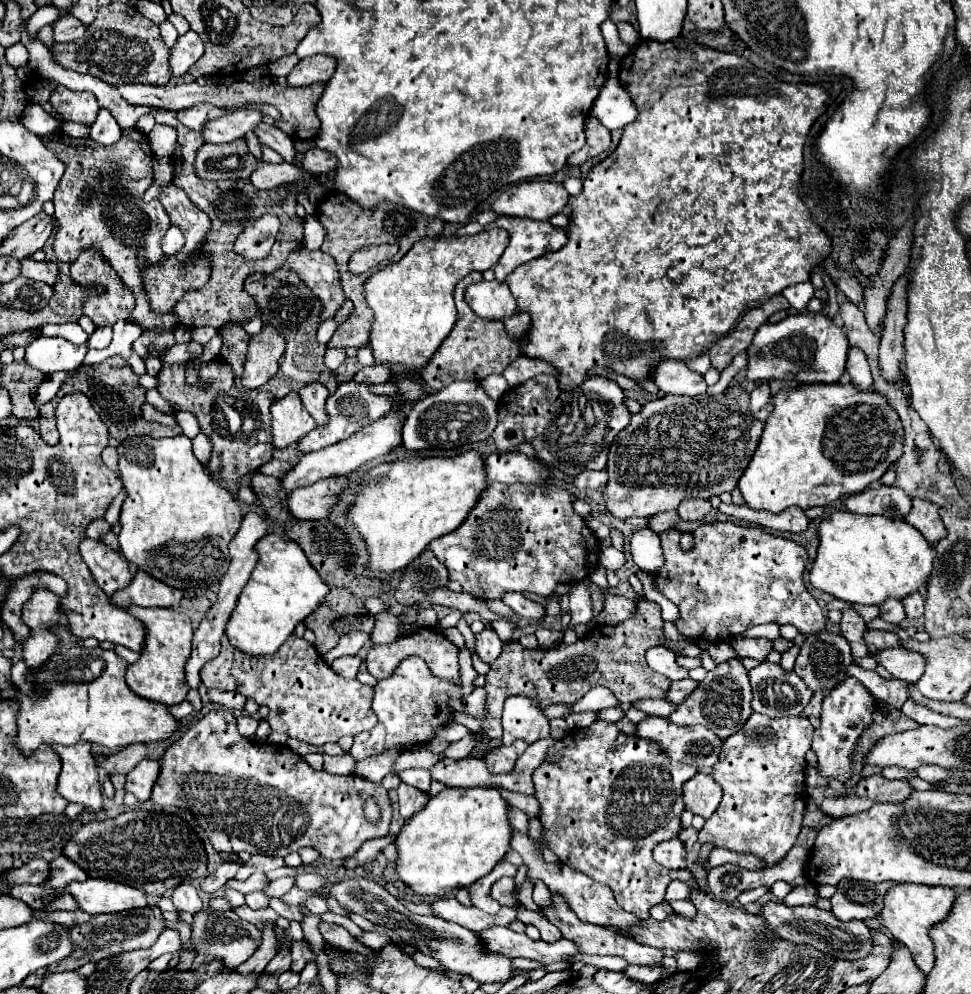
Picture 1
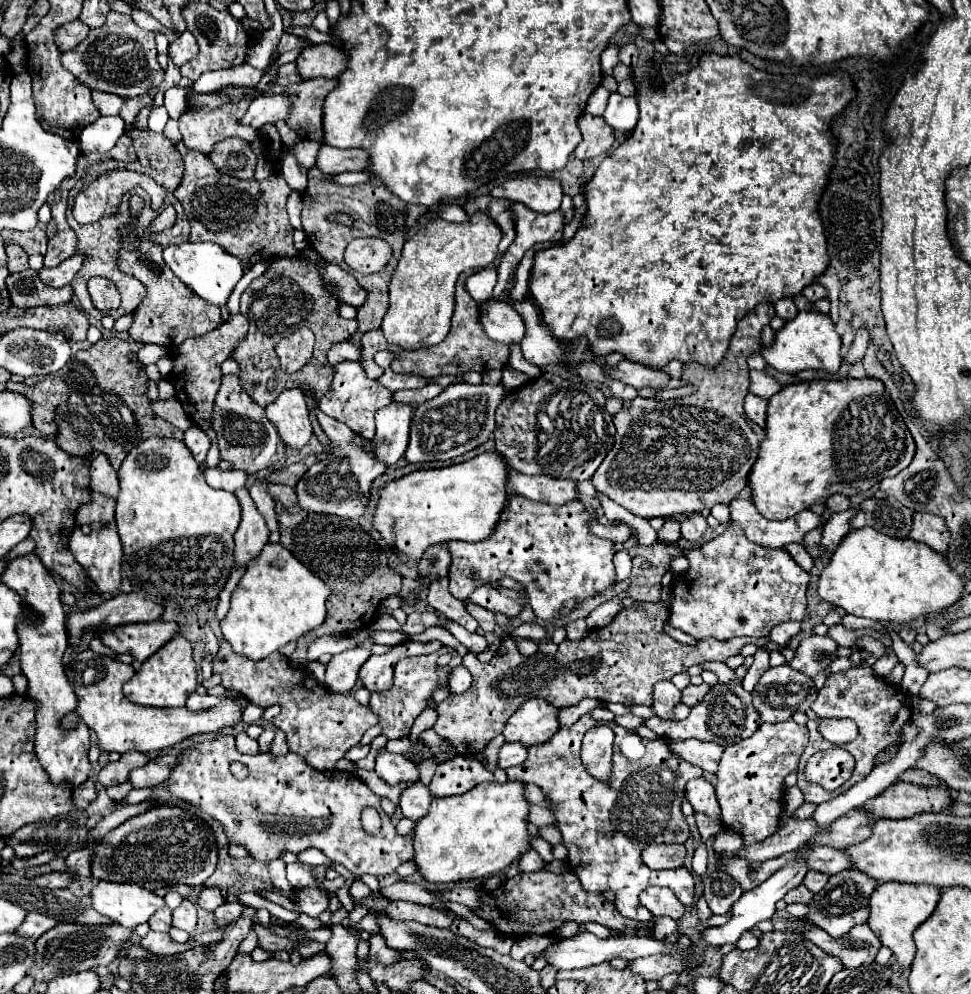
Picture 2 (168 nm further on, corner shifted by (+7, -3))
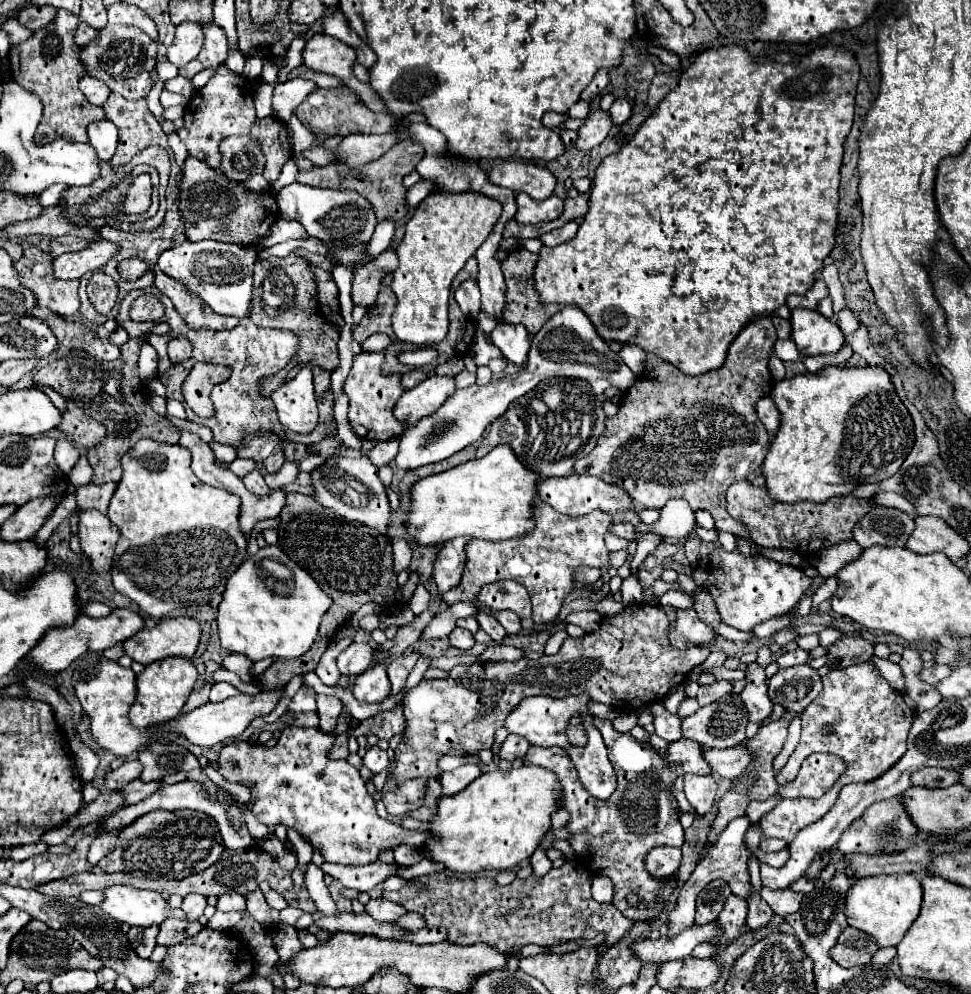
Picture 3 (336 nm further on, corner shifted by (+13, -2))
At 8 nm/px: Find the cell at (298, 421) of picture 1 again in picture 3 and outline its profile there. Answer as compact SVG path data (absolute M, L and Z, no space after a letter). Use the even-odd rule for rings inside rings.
M303 366L293 380L287 380L271 394L281 424L293 432L309 434L317 426L317 394L309 366Z

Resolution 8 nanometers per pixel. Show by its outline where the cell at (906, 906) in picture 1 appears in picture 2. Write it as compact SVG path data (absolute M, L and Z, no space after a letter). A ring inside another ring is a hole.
M879 883L869 899L869 921L867 925L873 929L873 933L879 937L879 941L893 951L901 967L911 967L913 953L917 953L917 947L913 943L913 931L925 923L931 913L935 911L939 903L941 889L933 885L905 885L905 883Z

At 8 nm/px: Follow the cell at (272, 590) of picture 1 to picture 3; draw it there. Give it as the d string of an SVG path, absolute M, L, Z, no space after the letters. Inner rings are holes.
M265 546L253 558L245 560L227 582L223 600L217 608L221 646L229 652L239 652L247 656L251 662L259 662L265 658L273 658L273 660L299 658L315 642L321 618L331 604L333 600L317 586L317 582L303 568L291 562L287 554L283 554L277 546Z

